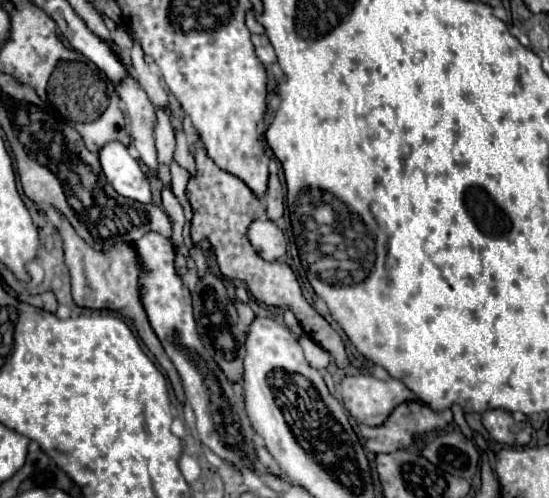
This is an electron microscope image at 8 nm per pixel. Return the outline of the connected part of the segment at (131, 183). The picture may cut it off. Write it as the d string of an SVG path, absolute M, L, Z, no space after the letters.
M108 143L100 151L100 163L106 181L114 187L118 195L146 205L152 203L148 179L142 173L138 161L128 153L122 143Z

